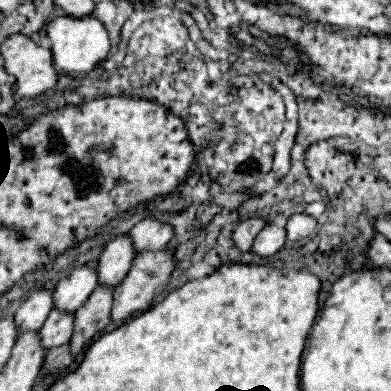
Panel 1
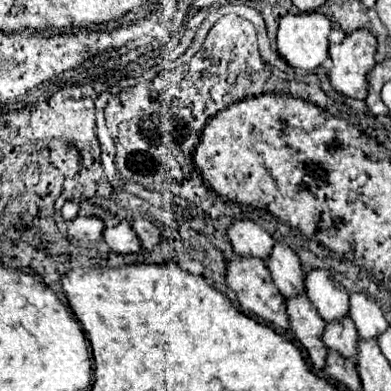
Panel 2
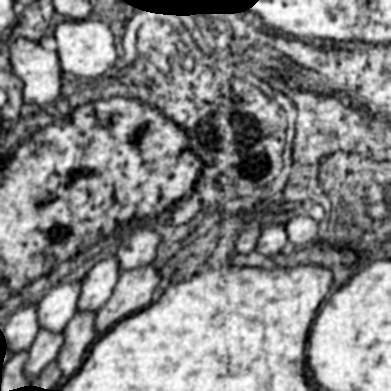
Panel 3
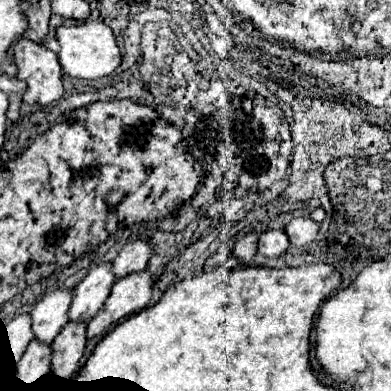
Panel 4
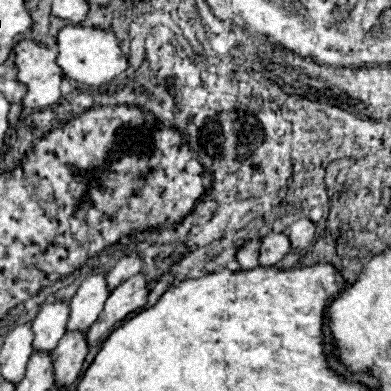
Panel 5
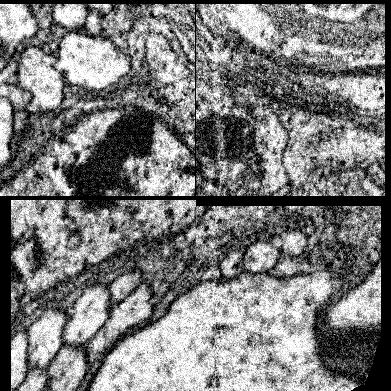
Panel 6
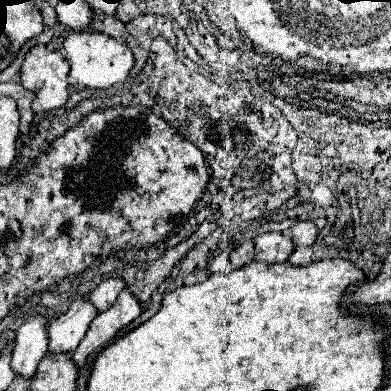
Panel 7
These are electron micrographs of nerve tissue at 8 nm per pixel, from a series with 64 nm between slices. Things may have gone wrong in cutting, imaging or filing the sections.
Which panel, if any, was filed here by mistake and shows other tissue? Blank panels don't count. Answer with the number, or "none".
none

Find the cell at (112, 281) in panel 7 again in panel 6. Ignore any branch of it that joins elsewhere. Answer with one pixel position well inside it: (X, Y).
(123, 286)

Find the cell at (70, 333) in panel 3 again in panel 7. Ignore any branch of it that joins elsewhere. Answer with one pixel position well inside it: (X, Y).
(55, 384)

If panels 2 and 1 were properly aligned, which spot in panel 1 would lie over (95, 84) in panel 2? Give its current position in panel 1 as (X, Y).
(296, 85)

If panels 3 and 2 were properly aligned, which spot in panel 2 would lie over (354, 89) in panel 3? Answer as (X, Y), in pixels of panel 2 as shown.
(38, 83)

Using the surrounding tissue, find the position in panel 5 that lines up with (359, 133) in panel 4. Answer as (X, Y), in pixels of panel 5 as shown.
(357, 130)

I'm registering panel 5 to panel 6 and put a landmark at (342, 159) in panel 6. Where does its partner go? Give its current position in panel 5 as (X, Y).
(344, 152)

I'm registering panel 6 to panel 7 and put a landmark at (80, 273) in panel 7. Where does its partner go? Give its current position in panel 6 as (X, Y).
(90, 277)

